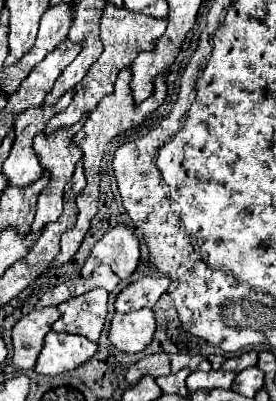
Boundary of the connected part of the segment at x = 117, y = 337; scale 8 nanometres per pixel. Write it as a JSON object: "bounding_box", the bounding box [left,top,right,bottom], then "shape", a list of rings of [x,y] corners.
{"bounding_box":[110,309,156,353],"shape":[[[152,309],[134,313],[116,313],[110,327],[110,343],[124,353],[140,353],[152,341],[156,323]]]}

